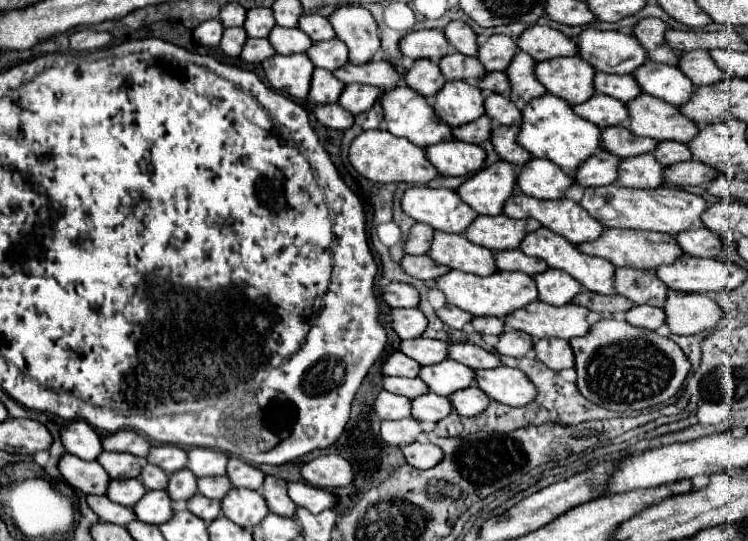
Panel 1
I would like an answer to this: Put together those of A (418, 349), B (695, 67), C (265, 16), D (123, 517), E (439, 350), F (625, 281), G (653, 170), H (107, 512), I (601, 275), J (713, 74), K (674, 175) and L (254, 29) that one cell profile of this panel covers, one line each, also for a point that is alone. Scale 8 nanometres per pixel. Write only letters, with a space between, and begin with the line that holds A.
A E
B J
C L
D H
F
G
I
K

